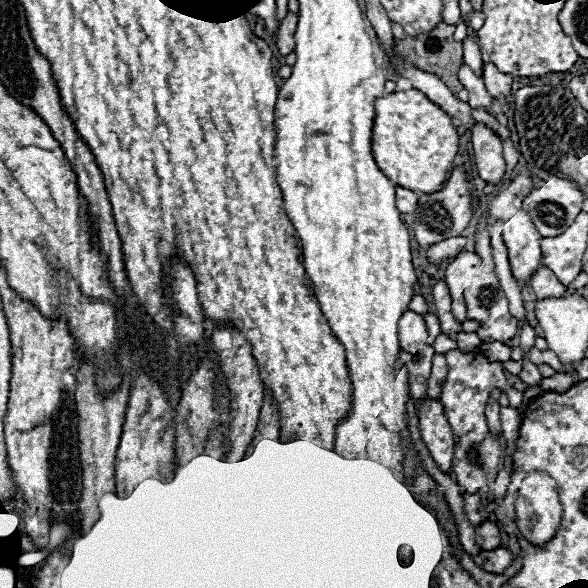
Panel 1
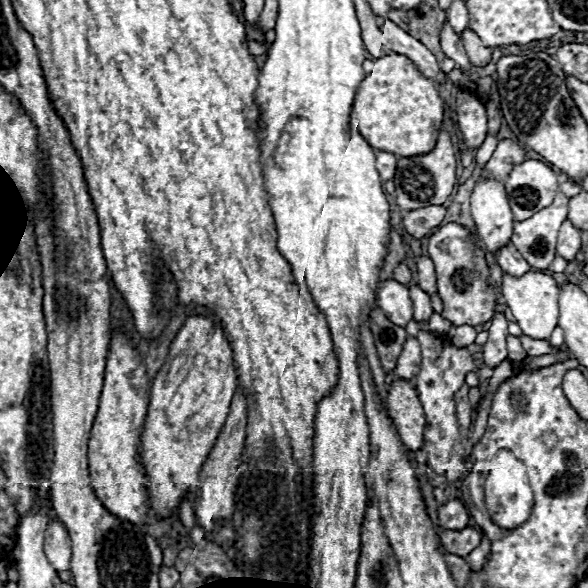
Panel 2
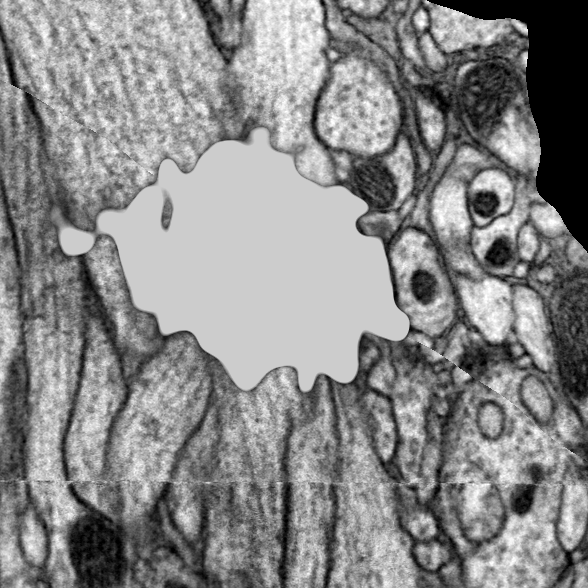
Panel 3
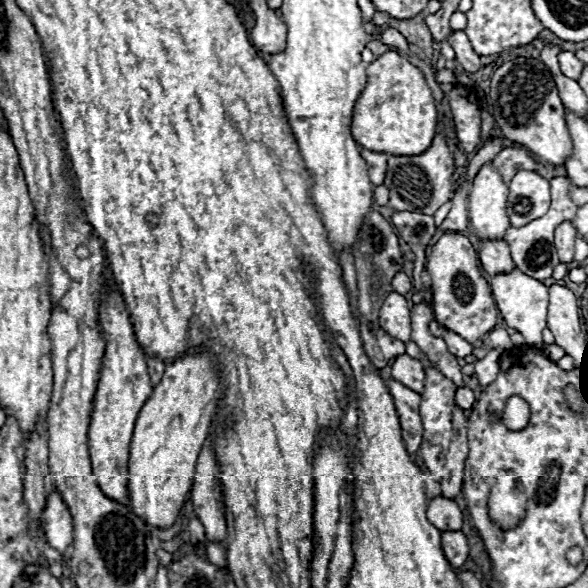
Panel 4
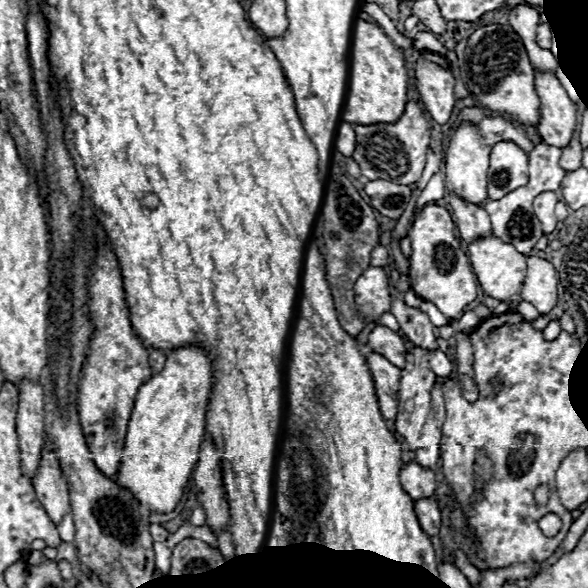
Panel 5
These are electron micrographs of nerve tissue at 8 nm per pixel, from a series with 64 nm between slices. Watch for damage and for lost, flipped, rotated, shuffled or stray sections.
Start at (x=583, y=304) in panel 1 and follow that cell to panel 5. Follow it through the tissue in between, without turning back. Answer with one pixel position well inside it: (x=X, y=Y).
(x=500, y=269)

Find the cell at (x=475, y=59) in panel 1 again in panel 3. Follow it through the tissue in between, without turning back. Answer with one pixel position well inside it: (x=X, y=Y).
(x=421, y=23)

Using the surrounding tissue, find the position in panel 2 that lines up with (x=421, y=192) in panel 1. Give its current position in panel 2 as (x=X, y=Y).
(x=405, y=160)

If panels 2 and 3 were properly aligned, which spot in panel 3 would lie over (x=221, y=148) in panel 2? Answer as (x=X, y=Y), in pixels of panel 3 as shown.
(x=187, y=138)

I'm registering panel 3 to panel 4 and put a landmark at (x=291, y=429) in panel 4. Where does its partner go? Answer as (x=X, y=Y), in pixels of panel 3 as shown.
(x=266, y=435)

